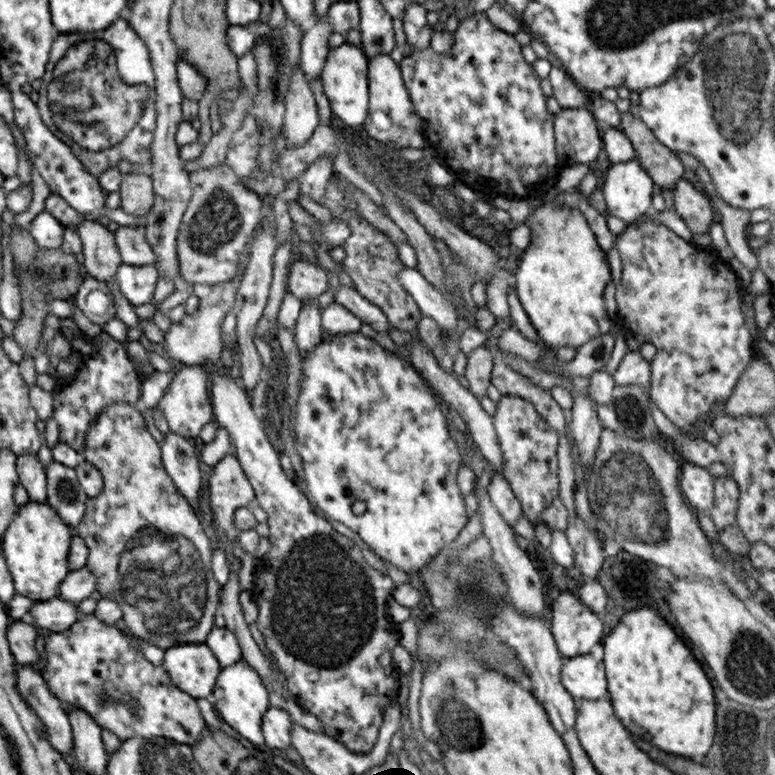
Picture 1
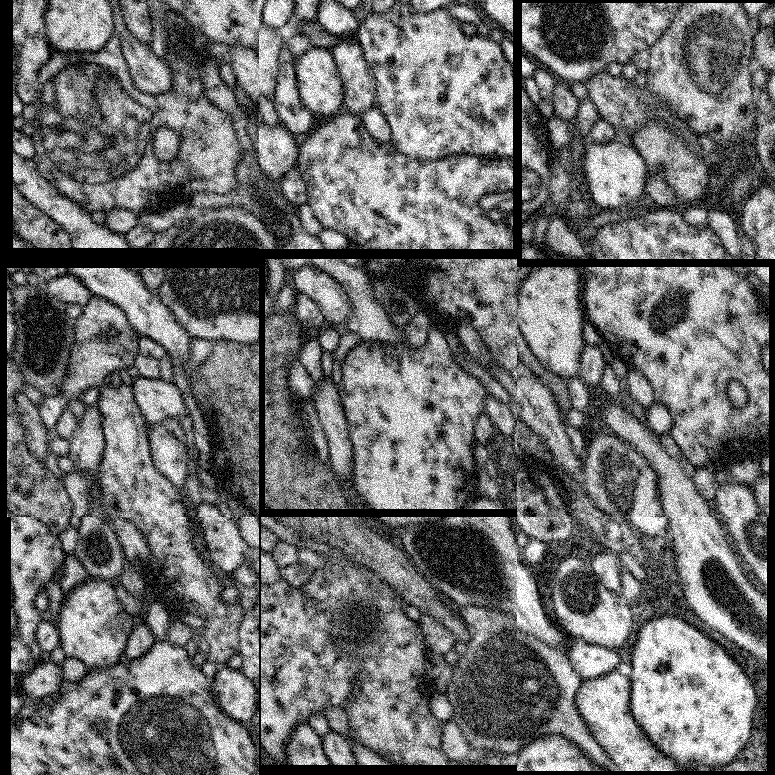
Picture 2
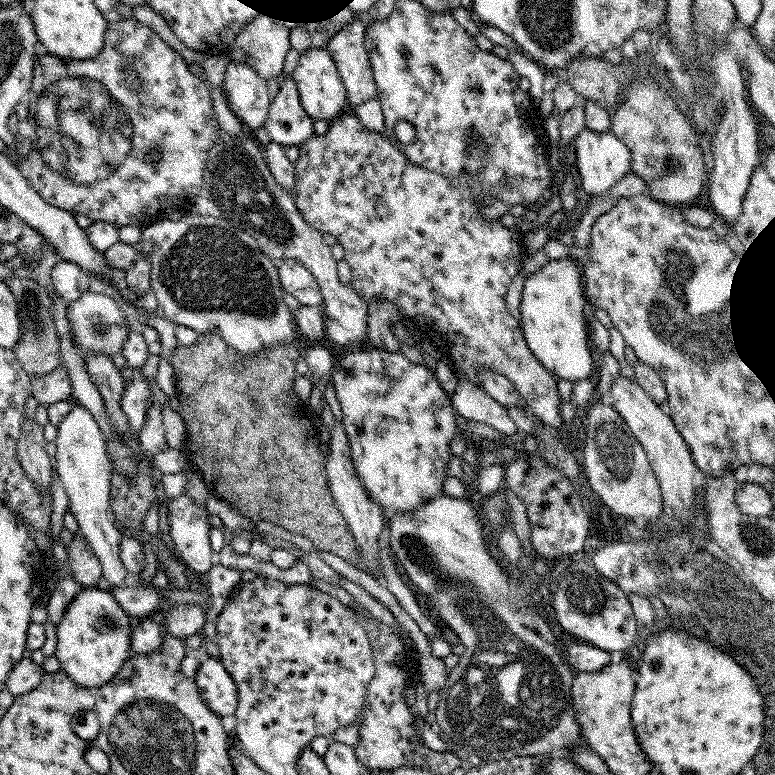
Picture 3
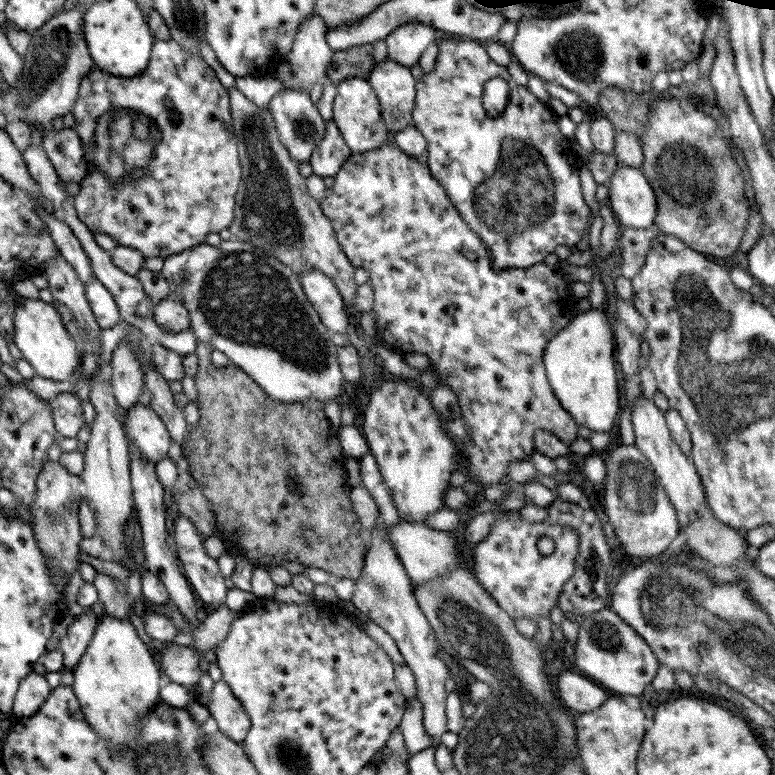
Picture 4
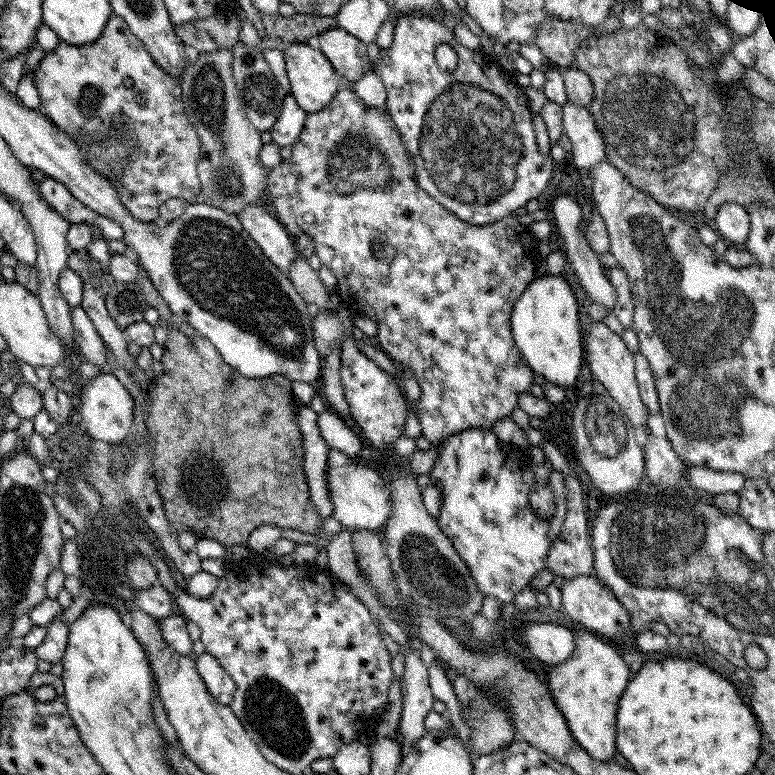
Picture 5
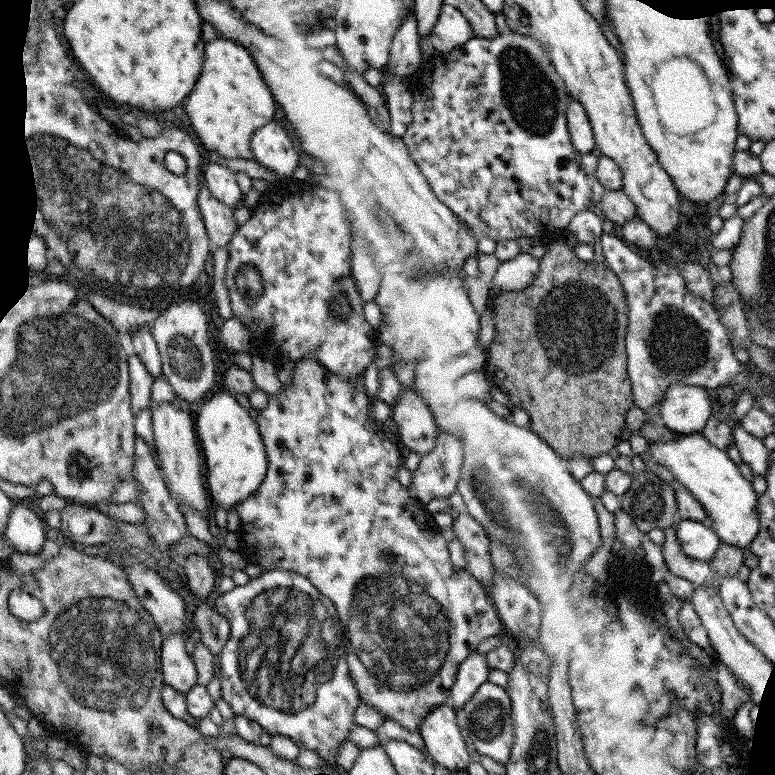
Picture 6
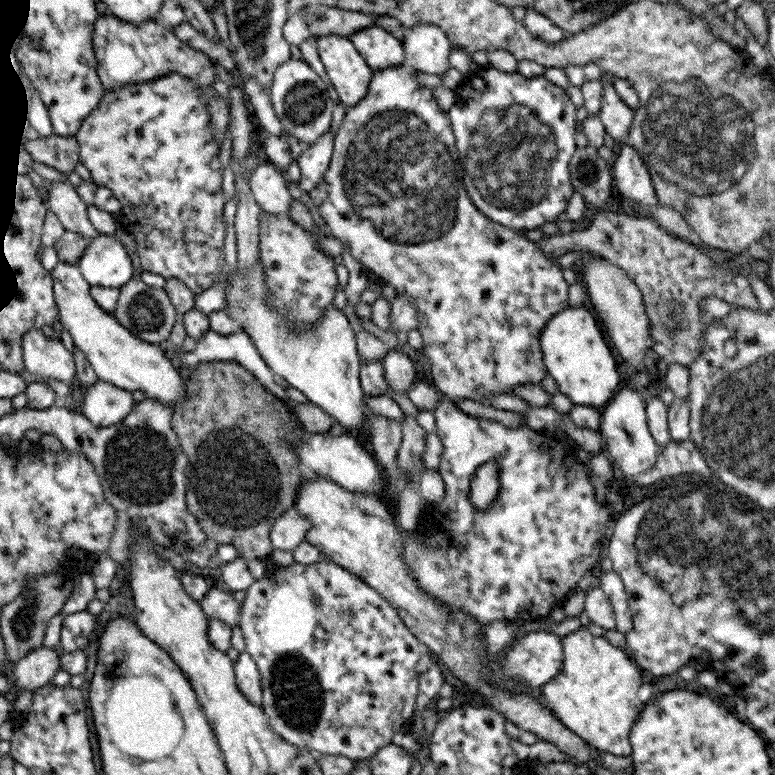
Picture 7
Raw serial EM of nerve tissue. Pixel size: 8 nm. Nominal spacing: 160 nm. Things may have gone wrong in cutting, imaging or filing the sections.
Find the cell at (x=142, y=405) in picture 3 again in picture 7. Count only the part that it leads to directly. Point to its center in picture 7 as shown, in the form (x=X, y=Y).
(x=105, y=404)

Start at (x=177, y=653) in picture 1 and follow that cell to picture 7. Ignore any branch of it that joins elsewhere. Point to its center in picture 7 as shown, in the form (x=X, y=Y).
(x=248, y=678)

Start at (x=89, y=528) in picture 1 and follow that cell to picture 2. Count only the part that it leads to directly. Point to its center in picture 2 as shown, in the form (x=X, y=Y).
(x=134, y=494)

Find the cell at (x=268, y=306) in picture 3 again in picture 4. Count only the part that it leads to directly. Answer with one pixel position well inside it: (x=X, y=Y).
(x=247, y=304)

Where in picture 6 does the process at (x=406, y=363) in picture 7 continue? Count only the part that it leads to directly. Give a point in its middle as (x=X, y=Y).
(x=415, y=427)

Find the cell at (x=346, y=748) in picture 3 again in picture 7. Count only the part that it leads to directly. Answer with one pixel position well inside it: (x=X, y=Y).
(x=390, y=767)

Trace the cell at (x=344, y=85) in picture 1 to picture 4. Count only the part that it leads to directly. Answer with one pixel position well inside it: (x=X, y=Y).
(x=357, y=112)

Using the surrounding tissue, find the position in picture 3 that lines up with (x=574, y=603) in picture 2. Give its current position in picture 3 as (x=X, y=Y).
(x=582, y=608)

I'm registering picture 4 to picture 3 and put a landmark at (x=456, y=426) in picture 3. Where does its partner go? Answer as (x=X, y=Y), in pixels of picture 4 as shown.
(x=483, y=467)

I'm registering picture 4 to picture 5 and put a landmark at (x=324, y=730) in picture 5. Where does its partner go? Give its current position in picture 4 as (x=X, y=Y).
(x=337, y=764)

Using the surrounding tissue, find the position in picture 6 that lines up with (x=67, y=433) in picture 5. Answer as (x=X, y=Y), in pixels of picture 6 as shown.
(x=708, y=386)

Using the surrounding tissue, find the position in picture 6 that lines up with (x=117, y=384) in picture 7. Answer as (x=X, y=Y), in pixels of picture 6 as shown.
(x=689, y=430)

